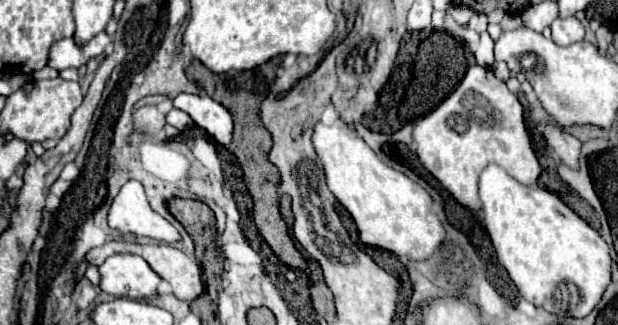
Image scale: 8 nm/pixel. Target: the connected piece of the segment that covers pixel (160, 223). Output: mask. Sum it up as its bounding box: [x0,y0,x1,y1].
[108,181,182,243]

